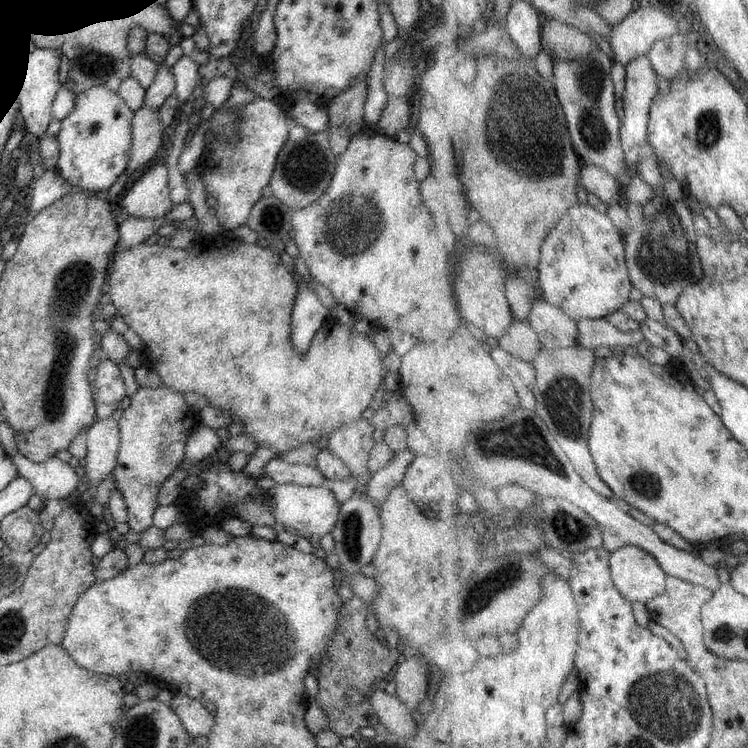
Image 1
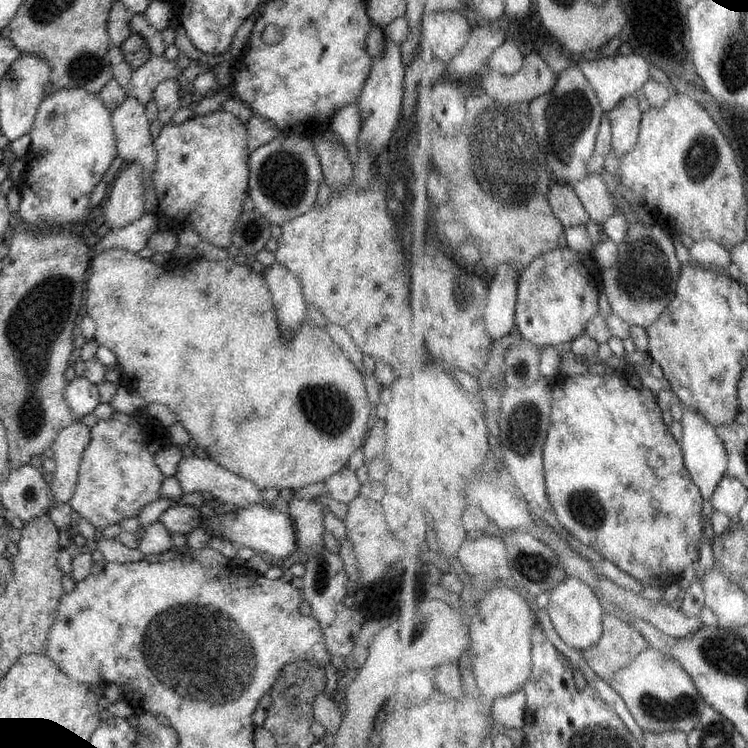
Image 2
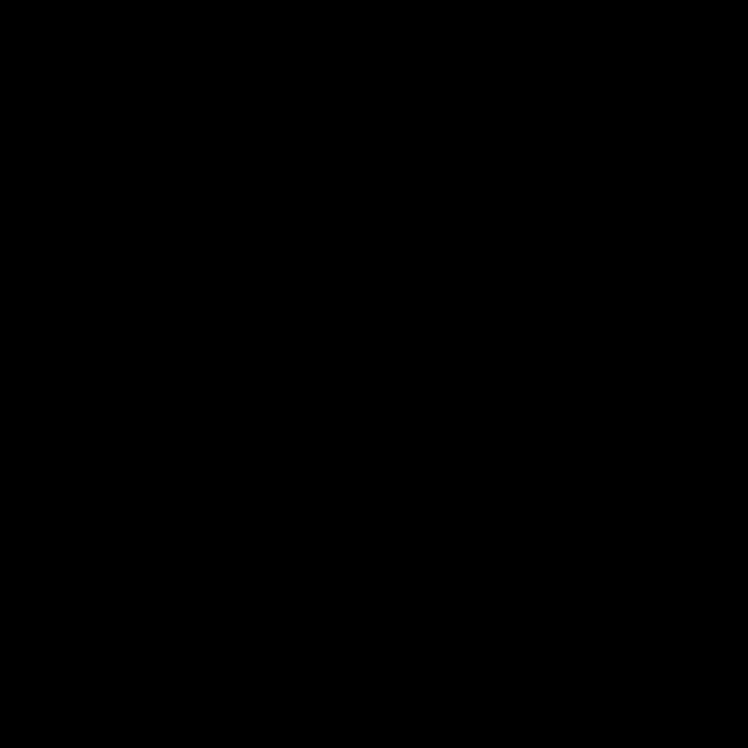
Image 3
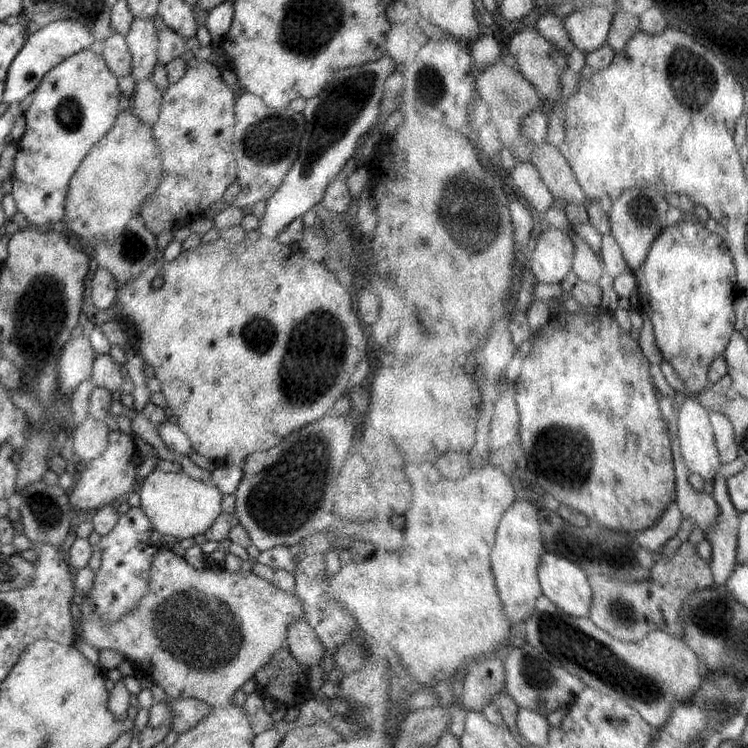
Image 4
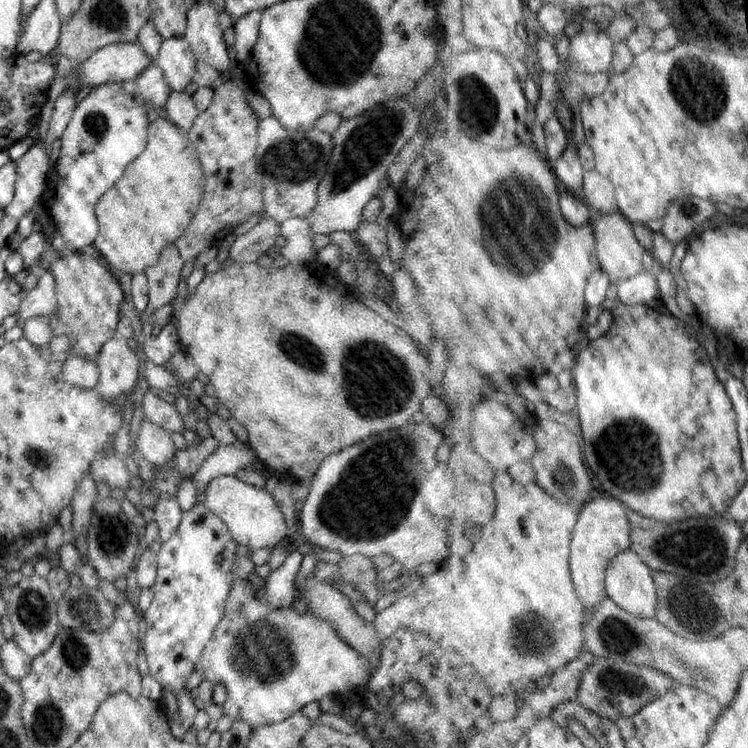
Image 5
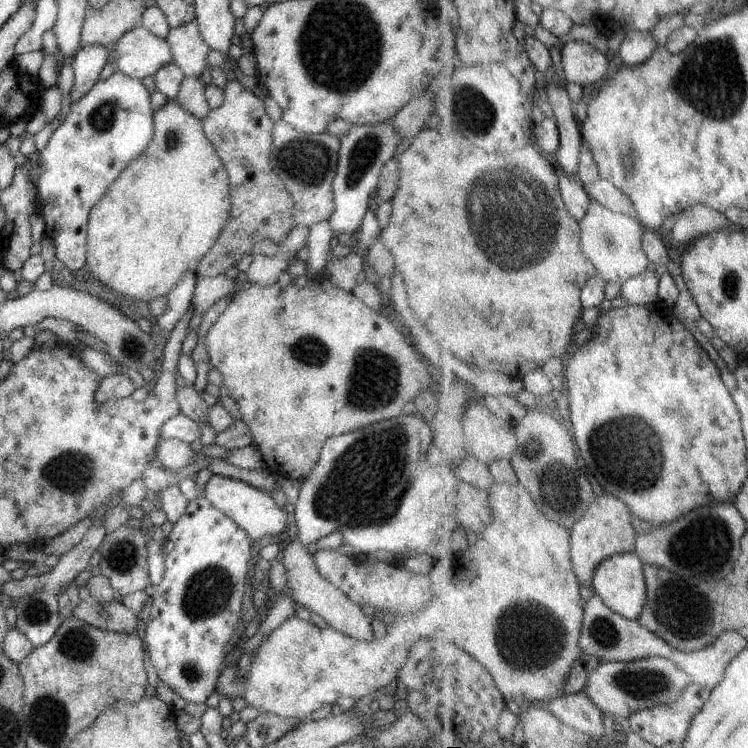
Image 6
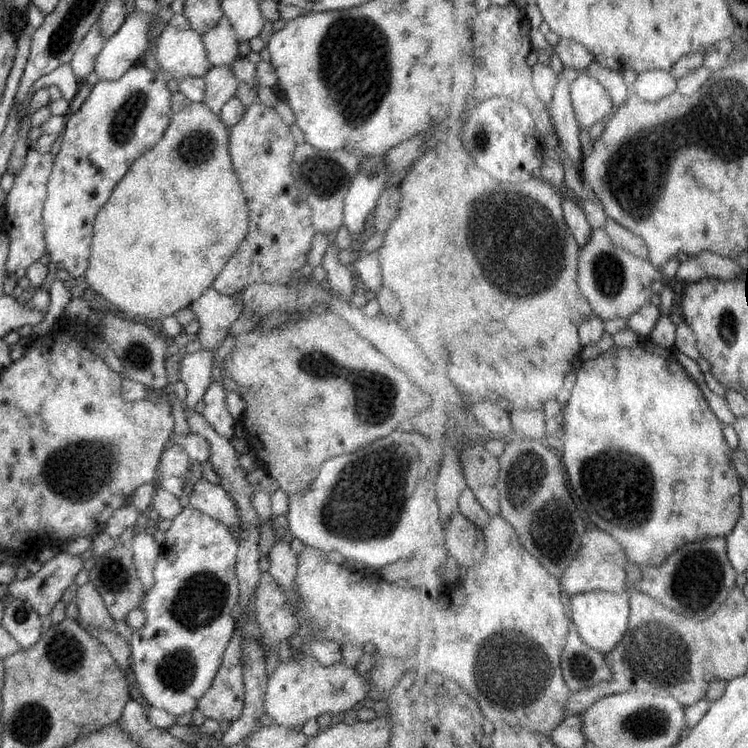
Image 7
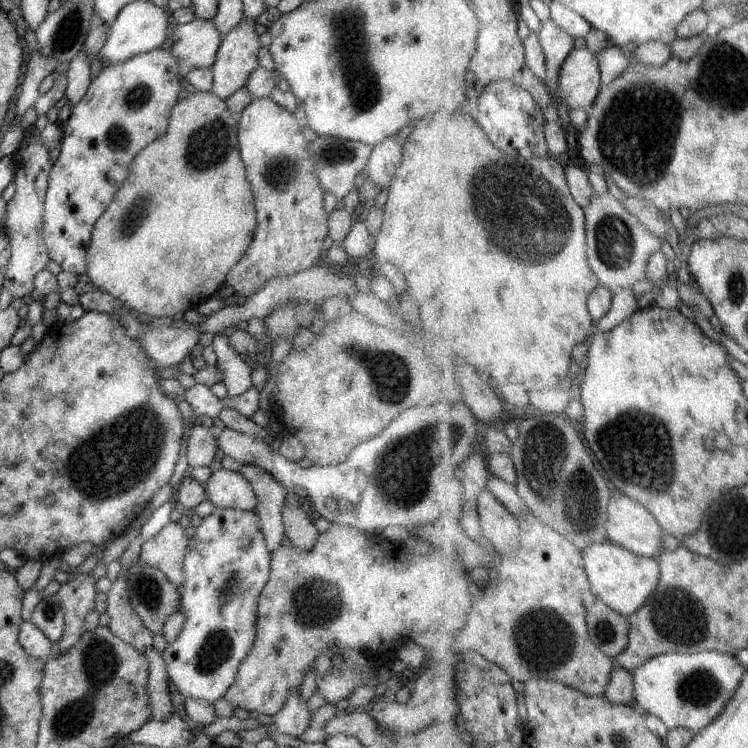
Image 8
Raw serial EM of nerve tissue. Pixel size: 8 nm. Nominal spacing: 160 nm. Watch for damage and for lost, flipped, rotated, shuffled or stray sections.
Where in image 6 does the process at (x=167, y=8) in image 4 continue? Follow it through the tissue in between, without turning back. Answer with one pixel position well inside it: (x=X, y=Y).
(x=211, y=9)

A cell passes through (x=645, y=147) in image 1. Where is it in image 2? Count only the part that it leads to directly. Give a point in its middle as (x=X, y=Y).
(x=626, y=119)

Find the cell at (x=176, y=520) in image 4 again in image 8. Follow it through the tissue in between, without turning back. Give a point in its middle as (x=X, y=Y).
(x=227, y=490)

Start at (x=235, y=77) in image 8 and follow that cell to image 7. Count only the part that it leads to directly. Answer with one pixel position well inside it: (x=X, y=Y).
(x=221, y=85)

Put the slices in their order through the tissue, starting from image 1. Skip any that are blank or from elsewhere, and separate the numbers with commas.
1, 2, 4, 5, 6, 7, 8

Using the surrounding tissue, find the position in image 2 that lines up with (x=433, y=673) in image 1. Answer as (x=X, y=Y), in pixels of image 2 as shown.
(x=379, y=688)

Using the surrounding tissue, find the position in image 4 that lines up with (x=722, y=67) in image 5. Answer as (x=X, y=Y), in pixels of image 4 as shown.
(x=714, y=47)

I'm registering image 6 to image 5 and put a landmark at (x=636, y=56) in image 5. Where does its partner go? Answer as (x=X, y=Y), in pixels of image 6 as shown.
(x=647, y=55)

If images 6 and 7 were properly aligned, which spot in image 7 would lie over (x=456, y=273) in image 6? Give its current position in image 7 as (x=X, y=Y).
(x=453, y=299)

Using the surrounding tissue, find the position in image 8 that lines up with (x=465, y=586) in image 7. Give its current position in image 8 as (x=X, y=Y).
(x=485, y=559)

